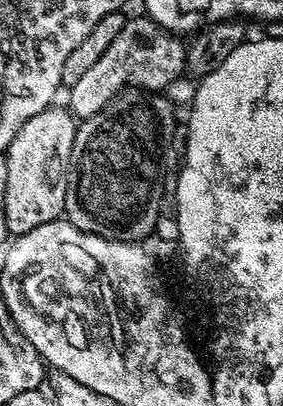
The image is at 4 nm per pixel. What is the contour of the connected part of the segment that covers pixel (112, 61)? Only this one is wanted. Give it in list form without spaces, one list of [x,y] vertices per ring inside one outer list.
[[[128,18],[117,38],[105,49],[105,54],[78,79],[70,84],[69,110],[76,120],[82,121],[101,113],[115,98],[128,89],[148,93],[163,93],[170,83],[184,74],[187,65],[188,44],[178,35],[159,27],[149,18]]]

